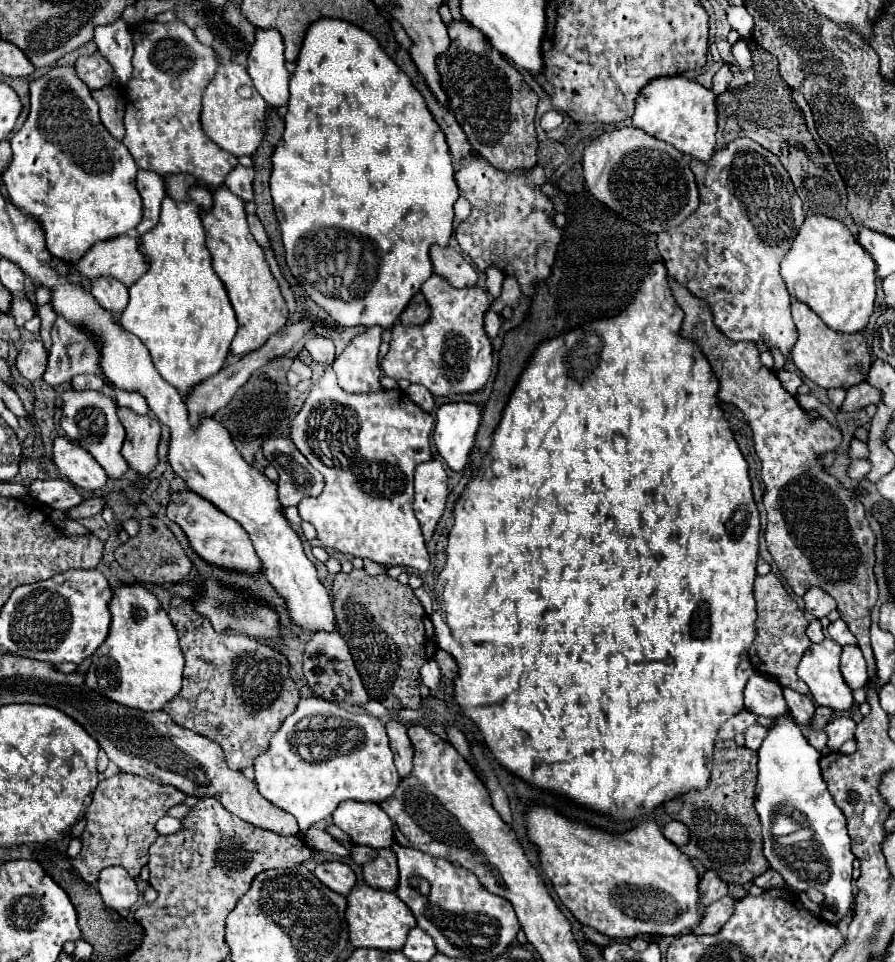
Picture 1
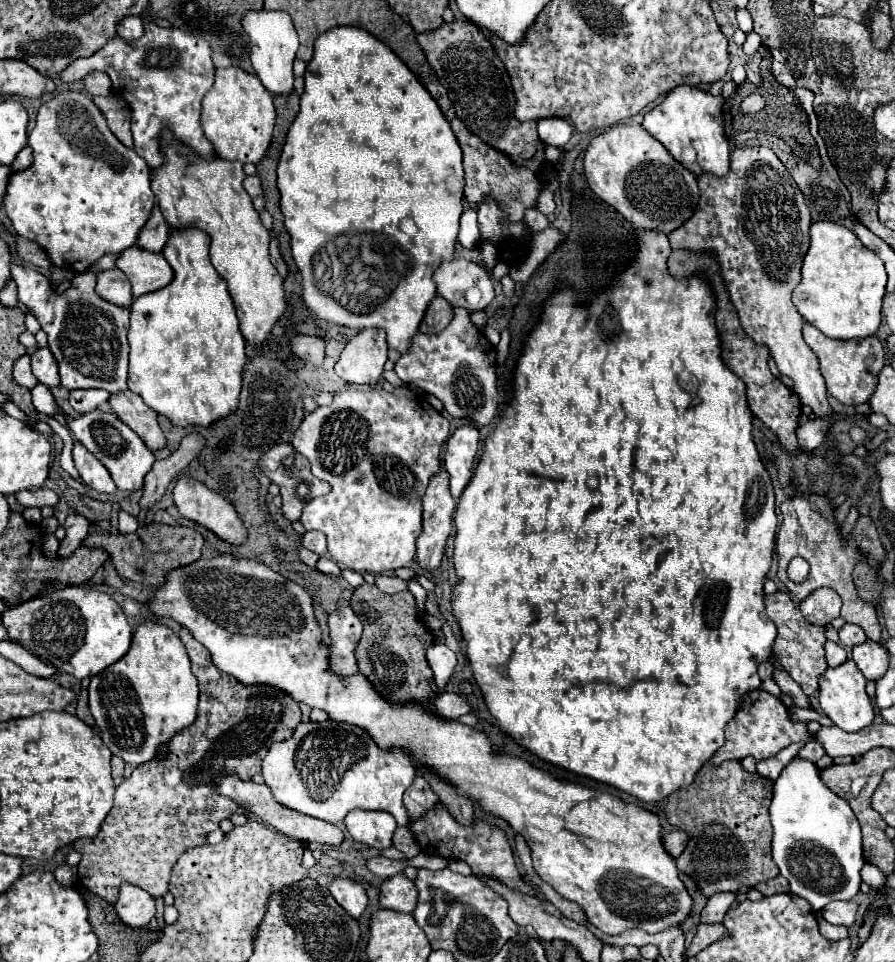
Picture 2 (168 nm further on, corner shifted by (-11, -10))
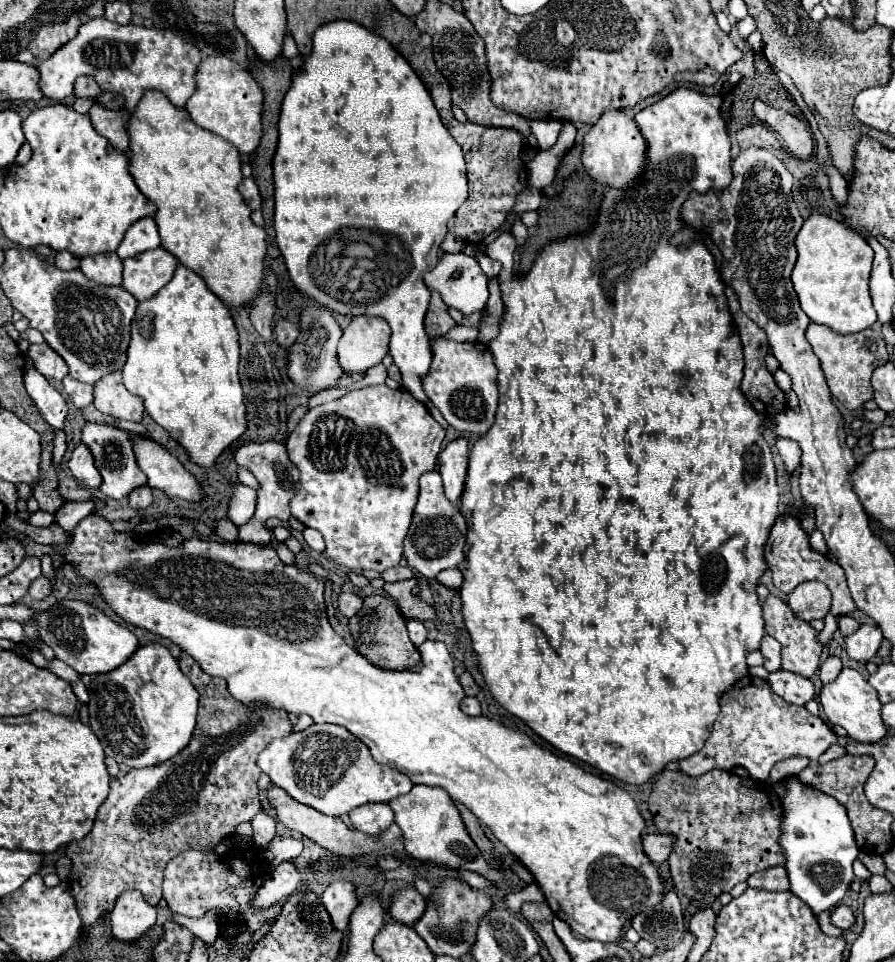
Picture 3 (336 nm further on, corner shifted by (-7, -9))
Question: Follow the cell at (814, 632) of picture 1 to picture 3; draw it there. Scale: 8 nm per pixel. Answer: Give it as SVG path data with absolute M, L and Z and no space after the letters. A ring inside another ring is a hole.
M829 656L829 658L821 664L821 668L819 668L819 678L821 678L821 682L823 682L823 684L833 682L835 676L839 676L841 668L843 668L843 666L841 666L841 660L839 660L837 656Z

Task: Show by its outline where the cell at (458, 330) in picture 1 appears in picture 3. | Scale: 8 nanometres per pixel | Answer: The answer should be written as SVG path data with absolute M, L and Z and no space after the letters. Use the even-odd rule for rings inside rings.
M447 338L433 340L433 364L423 382L427 398L439 408L451 428L459 432L485 434L497 412L497 366L493 354L481 342L453 342Z

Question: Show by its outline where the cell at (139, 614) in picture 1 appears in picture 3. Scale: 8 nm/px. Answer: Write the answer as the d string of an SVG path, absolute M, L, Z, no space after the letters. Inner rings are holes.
M145 644L133 654L127 664L119 666L107 674L83 674L81 682L89 692L89 714L91 714L91 728L99 738L105 756L111 756L117 764L125 764L129 768L147 768L161 764L175 754L179 754L191 740L197 720L197 700L199 694L191 682L179 670L177 660L171 652L161 644Z

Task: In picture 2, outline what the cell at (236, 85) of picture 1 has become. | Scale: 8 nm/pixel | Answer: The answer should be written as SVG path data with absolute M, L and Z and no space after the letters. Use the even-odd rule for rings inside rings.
M239 67L215 71L215 83L203 99L201 125L207 139L213 143L215 153L227 161L259 163L271 143L275 127L275 105L271 93L261 85L257 75Z

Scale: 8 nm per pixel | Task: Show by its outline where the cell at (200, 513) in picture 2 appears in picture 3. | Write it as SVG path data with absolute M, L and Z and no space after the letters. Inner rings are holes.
M131 434L131 444L137 456L139 468L147 476L147 484L151 488L161 488L169 496L177 496L183 500L197 502L203 492L197 486L197 480L179 464L179 460L153 438Z

